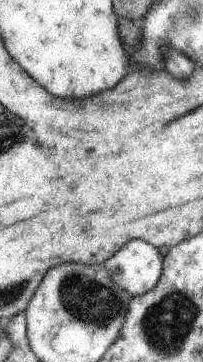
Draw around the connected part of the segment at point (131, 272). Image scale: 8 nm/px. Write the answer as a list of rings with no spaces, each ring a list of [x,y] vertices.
[[[141,239],[127,243],[127,247],[119,249],[119,255],[113,255],[104,263],[113,281],[132,297],[153,290],[161,281],[164,265],[159,249]]]

